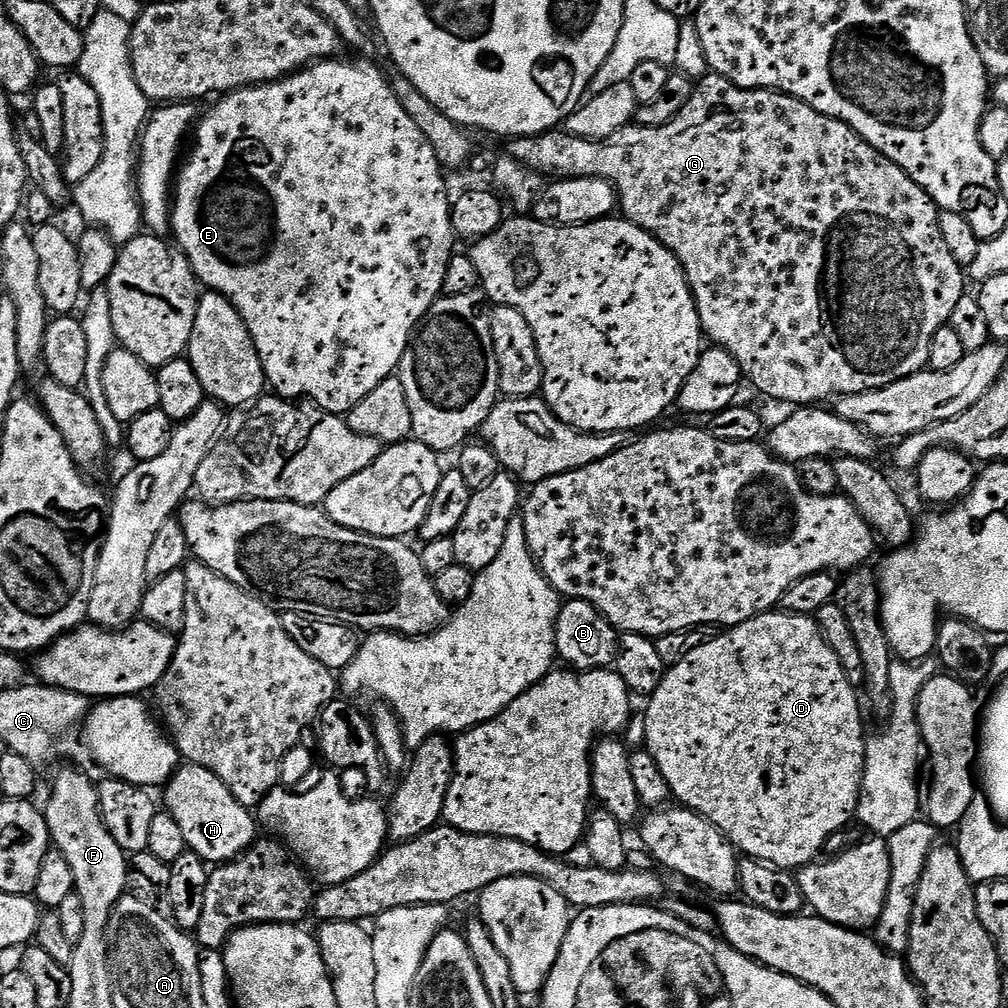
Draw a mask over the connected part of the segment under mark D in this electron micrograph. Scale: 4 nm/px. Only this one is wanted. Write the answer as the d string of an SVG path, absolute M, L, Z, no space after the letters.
M769 610L741 624L733 624L721 636L685 651L676 665L665 671L658 690L647 697L648 709L644 712L644 740L646 750L658 762L658 770L670 782L673 797L683 807L705 816L719 832L745 857L763 860L774 868L799 870L815 861L824 848L824 843L835 832L840 832L848 823L853 823L856 807L860 801L860 787L864 777L864 746L866 731L860 717L860 700L857 689L846 678L838 662L838 654L830 650L826 638L820 632L815 619L796 616L783 610Z

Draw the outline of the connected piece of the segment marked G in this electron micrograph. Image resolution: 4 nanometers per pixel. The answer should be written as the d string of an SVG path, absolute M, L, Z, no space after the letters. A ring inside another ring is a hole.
M709 74L701 78L695 87L693 87L692 97L686 102L686 106L682 106L682 110L666 126L658 126L657 128L629 126L618 130L614 134L610 134L610 138L606 138L605 140L587 140L581 136L573 136L567 130L553 130L551 132L541 132L539 136L518 136L509 139L507 144L507 155L511 156L519 164L524 165L524 167L532 169L537 174L553 172L551 175L556 178L593 176L594 178L602 178L606 182L610 182L612 189L616 192L618 208L622 213L623 219L629 220L631 224L638 226L642 230L646 230L655 240L662 242L662 246L670 249L674 254L674 258L678 258L678 262L686 274L688 285L692 291L692 297L696 303L703 335L707 339L709 336L712 339L709 341L715 347L726 349L736 359L741 373L747 379L748 376L752 379L753 386L762 395L769 396L772 400L785 400L786 403L792 404L788 406L816 406L821 402L828 402L824 400L830 399L829 401L831 401L833 398L853 396L859 392L869 392L875 388L884 388L887 384L893 384L902 378L913 376L916 372L925 371L928 368L928 359L930 358L930 338L934 338L934 334L938 334L938 330L942 325L951 321L954 314L954 306L958 306L958 298L966 295L966 288L964 288L964 280L966 281L965 269L961 268L958 262L954 262L954 254L950 254L950 249L946 247L946 238L942 238L942 230L940 229L941 209L937 208L936 203L928 197L926 190L922 190L922 186L918 186L918 182L911 180L900 167L894 162L890 162L890 158L886 158L878 149L864 141L846 122L830 118L826 114L814 110L806 102L802 102L793 96L787 96L785 92L774 92L767 88L739 88L738 85L731 84L726 78Z

